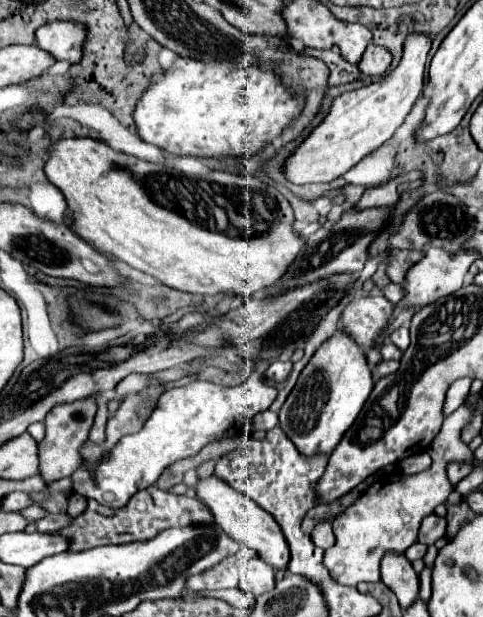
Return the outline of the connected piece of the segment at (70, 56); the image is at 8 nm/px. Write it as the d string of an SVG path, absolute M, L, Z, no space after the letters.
M51 21L37 29L37 47L49 51L57 61L79 63L83 55L83 43L87 27L77 21Z

